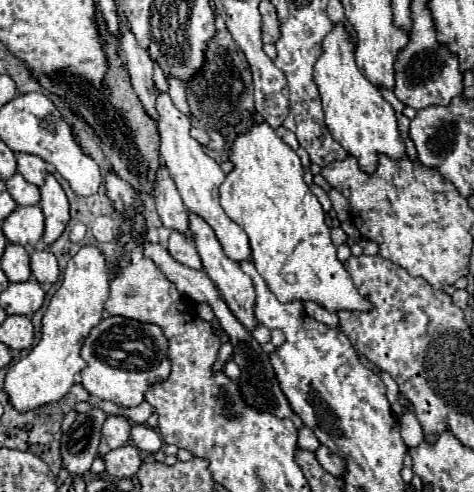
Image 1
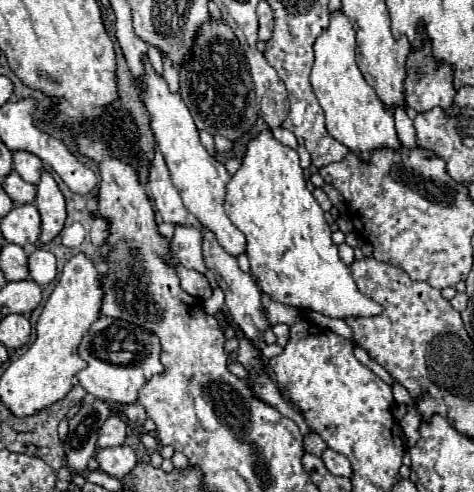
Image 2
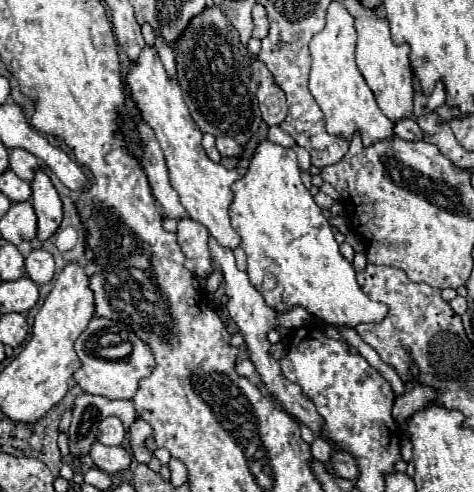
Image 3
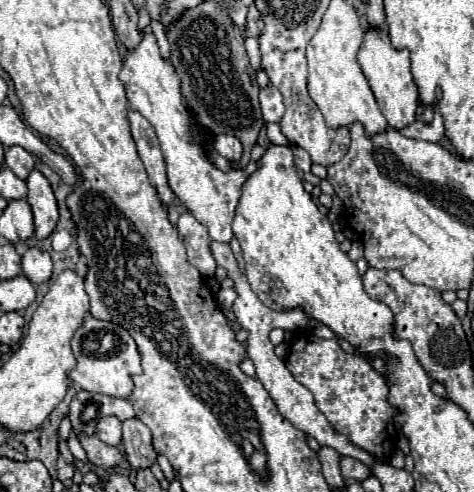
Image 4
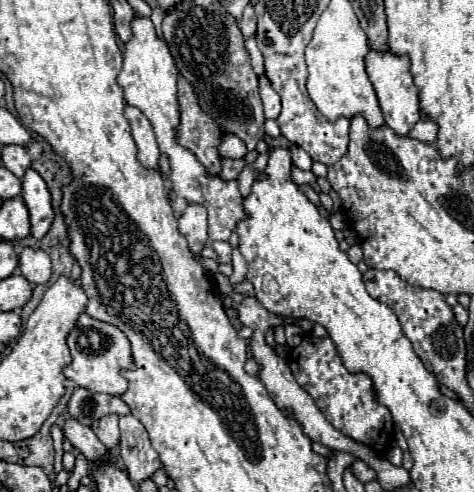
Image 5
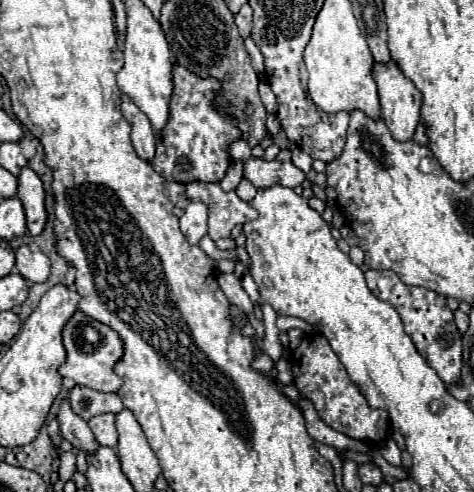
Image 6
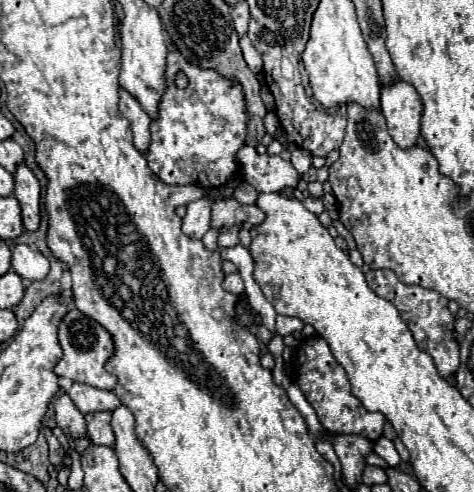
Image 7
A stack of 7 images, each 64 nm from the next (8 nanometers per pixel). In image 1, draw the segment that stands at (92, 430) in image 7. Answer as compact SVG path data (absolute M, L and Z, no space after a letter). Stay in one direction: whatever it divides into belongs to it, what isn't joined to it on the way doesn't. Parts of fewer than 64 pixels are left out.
M108 416L102 426L98 454L104 456L104 452L110 452L112 448L128 444L128 438L130 438L130 420L124 416Z

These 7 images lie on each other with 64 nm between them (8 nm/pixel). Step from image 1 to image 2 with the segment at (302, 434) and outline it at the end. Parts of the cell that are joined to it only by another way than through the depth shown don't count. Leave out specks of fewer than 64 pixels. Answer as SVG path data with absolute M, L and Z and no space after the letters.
M310 432L310 434L304 438L304 448L306 448L306 452L310 452L310 454L314 454L314 456L322 456L328 446L324 444L324 440L322 440L316 432Z

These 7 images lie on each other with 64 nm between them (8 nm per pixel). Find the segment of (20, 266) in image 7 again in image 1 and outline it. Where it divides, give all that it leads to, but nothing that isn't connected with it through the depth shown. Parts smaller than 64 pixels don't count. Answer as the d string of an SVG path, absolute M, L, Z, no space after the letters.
M36 250L36 252L30 256L30 268L32 268L32 276L34 276L42 286L54 284L54 282L58 280L58 274L60 274L54 254L48 252L48 250Z

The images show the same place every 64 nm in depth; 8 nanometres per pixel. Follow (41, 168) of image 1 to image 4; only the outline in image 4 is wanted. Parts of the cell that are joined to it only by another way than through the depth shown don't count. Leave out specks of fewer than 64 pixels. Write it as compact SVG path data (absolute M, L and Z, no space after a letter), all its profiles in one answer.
M10 146L6 148L6 154L4 154L4 162L6 166L22 180L26 180L28 172L34 168L34 156L30 152L26 152L24 148L20 146Z

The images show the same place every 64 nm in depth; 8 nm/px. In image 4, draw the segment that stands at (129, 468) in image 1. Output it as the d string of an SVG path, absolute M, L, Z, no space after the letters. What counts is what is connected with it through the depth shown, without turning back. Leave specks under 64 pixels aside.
M74 432L80 446L86 450L88 454L88 460L94 464L94 466L100 466L100 468L112 468L116 464L120 464L122 460L122 454L118 448L114 446L108 446L104 444L100 438L96 438L94 434L88 436L84 432Z

